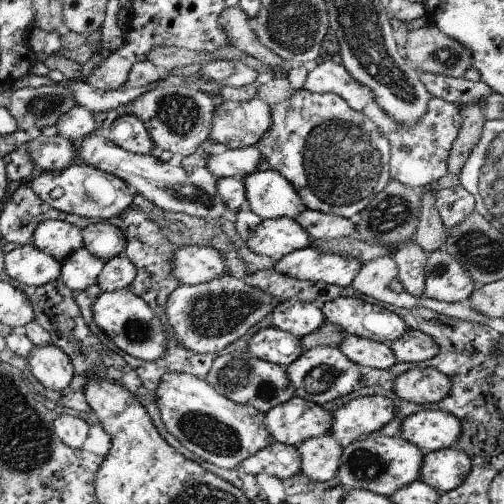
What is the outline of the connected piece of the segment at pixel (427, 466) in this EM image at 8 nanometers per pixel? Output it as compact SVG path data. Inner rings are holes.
M448 447L425 453L419 480L440 494L462 484L471 471L471 458L460 448Z

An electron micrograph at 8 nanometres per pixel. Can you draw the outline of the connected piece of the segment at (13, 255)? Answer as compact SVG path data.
M31 243L14 248L4 260L6 274L28 286L41 287L61 275L61 262Z

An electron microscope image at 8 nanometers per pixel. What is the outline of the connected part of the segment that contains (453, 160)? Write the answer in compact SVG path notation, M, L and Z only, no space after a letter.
M475 102L460 103L459 111L463 116L463 127L454 139L449 157L447 158L447 172L459 175L472 147L481 137L485 117L482 115L480 105Z

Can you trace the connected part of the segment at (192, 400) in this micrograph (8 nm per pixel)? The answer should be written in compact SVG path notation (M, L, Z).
M164 373L154 394L155 403L167 431L192 454L216 464L217 467L236 469L242 459L258 452L271 442L265 428L265 413L218 394L210 383L193 374Z

